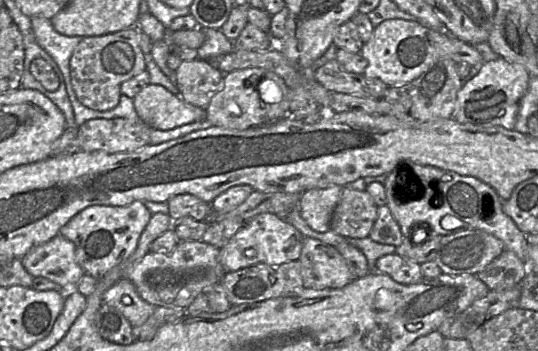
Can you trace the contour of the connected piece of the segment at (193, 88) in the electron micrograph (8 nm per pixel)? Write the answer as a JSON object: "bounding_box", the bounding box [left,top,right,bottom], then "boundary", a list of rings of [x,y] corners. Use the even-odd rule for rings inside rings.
{"bounding_box":[174,61,224,108],"boundary":[[[181,61],[175,70],[174,83],[187,103],[206,108],[212,96],[222,88],[224,74],[208,61]]]}

